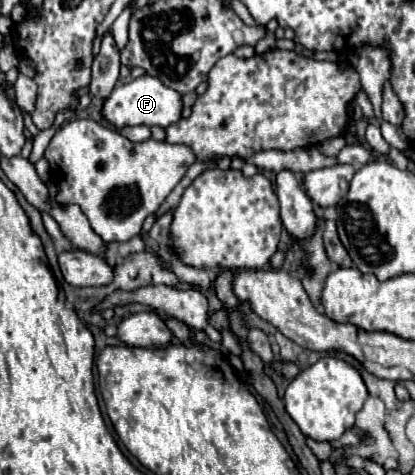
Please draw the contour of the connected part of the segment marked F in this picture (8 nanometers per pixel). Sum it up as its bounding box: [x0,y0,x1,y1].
[104,77,182,127]

